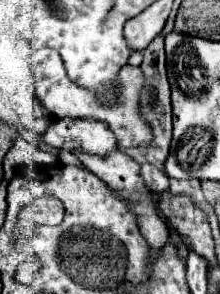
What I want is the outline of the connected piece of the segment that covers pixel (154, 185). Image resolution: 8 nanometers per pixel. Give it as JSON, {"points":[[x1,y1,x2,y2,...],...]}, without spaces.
{"points":[[142,164,142,172,140,172,146,188,150,192,164,192,168,190,168,176,158,170,156,166,150,166,150,164]]}

